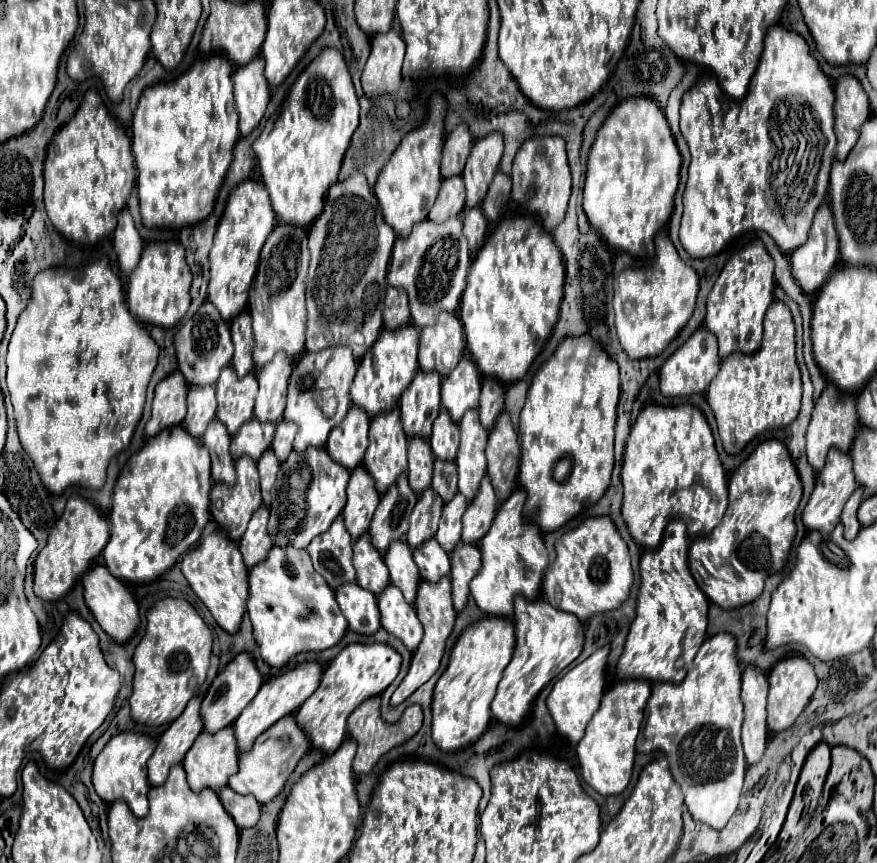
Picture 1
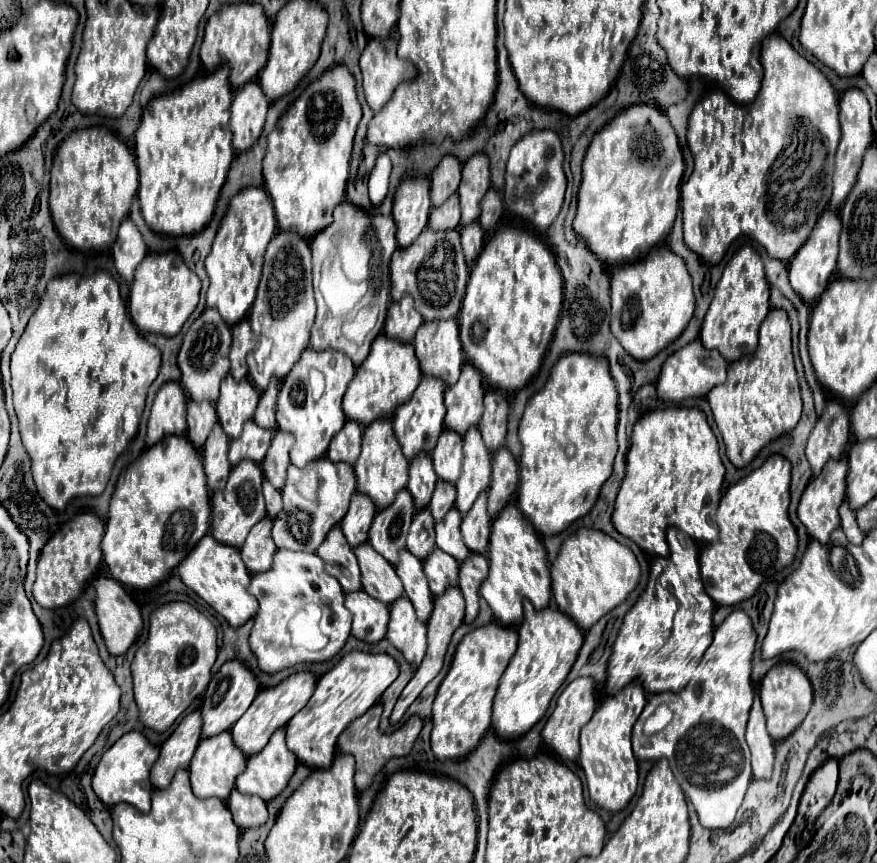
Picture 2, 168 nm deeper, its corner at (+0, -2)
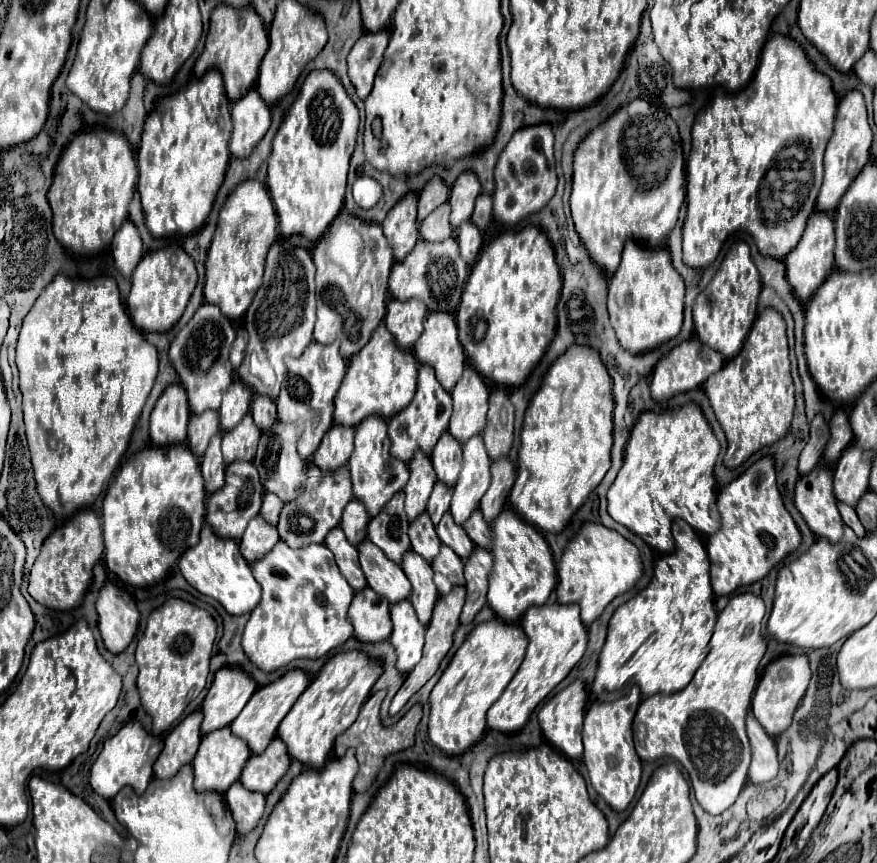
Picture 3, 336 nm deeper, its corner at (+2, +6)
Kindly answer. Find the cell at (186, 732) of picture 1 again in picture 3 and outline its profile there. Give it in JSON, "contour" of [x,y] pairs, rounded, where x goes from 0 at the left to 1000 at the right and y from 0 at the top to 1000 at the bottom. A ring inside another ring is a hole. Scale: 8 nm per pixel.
{"contour":[[[219,824],[189,854],[187,868],[176,884],[176,898],[180,903],[194,903],[203,896],[208,886],[219,884],[230,854],[228,838],[230,838],[230,826]]]}

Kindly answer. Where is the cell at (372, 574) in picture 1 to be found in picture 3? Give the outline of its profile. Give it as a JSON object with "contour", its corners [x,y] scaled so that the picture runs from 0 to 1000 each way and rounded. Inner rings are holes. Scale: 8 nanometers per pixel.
{"contour":[[[415,625],[408,632],[408,641],[422,683],[440,692],[445,699],[458,696],[468,689],[468,673],[463,671],[456,655],[445,650],[422,625]]]}

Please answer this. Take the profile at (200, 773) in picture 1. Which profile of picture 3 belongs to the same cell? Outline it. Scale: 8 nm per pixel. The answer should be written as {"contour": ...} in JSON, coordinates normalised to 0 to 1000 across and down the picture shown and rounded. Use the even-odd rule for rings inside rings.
{"contour":[[[253,842],[249,847],[242,847],[237,852],[230,854],[230,863],[226,866],[226,873],[219,882],[219,891],[221,891],[221,914],[226,919],[233,919],[233,917],[249,917],[249,919],[258,919],[258,914],[271,905],[274,896],[276,896],[276,889],[281,886],[285,877],[285,868],[283,863],[267,854],[265,847],[260,842]]]}

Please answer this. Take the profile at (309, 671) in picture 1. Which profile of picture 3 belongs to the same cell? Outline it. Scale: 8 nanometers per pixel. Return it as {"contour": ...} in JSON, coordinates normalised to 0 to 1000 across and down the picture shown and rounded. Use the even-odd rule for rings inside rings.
{"contour":[[[335,775],[324,780],[319,787],[315,787],[312,791],[296,796],[285,812],[281,815],[281,819],[274,824],[274,829],[265,835],[262,845],[269,854],[276,854],[283,863],[287,873],[299,873],[303,868],[303,863],[310,859],[310,854],[315,852],[315,845],[319,840],[319,835],[326,831],[326,826],[333,822],[333,817],[338,815],[338,810],[349,801],[349,796],[353,794],[351,782],[344,775]]]}

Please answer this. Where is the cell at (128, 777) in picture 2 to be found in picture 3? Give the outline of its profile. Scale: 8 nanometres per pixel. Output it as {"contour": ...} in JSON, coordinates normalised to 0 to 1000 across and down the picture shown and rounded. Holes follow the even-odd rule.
{"contour":[[[157,835],[144,838],[130,854],[125,854],[119,861],[112,879],[107,882],[107,886],[103,891],[103,910],[105,910],[105,914],[112,921],[116,921],[119,926],[130,926],[130,921],[144,910],[151,912],[157,921],[162,921],[166,917],[171,903],[176,900],[173,886],[180,879],[185,866],[187,866],[185,856],[169,852]]]}

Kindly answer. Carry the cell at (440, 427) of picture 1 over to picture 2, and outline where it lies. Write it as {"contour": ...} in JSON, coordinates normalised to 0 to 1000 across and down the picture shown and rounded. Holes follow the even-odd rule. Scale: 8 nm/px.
{"contour":[[[506,497],[495,523],[493,523],[495,546],[509,560],[520,560],[527,541],[527,506],[520,499]]]}

